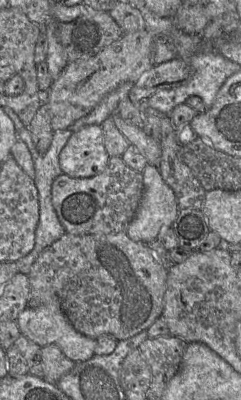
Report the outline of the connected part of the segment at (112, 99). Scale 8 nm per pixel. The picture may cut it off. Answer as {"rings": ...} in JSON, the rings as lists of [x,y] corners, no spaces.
{"rings":[[[123,82],[112,92],[106,95],[86,116],[74,122],[68,129],[71,132],[78,131],[84,126],[101,125],[102,122],[115,113],[118,104],[129,98],[129,92],[134,83]]]}

